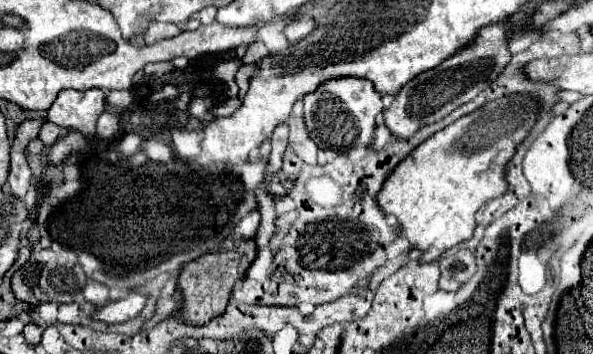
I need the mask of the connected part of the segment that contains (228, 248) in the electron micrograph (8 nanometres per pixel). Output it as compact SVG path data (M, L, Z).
M250 238L240 240L236 244L220 244L216 250L208 250L200 258L184 264L178 278L178 288L184 294L184 302L180 308L184 320L188 324L206 324L210 318L222 314L230 300L234 282L246 274L254 258L256 258L256 238Z

